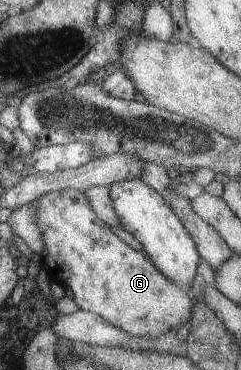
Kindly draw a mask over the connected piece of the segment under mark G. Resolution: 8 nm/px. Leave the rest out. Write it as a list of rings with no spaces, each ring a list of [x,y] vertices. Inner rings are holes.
[[[63,189],[43,195],[35,201],[38,202],[36,222],[45,248],[41,253],[43,270],[52,282],[73,292],[73,300],[79,309],[98,315],[131,336],[148,338],[161,336],[171,328],[179,329],[181,324],[191,319],[195,302],[190,299],[188,292],[167,279],[143,251],[134,250],[115,235],[112,228],[95,215],[83,191]]]

